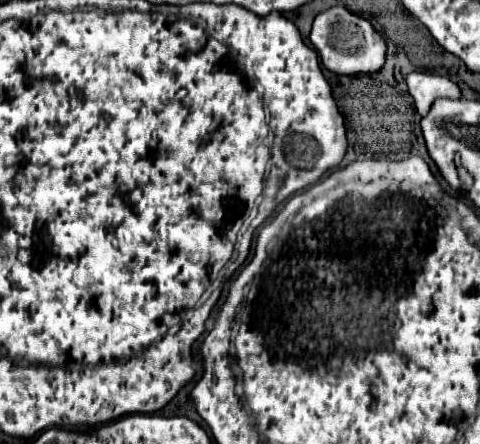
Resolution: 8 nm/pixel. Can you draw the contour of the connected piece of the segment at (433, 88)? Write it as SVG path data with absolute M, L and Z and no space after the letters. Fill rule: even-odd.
M410 73L406 77L406 85L408 85L408 93L412 95L414 105L422 117L430 111L434 99L440 99L440 97L462 99L458 85L446 77L428 75L428 73Z

